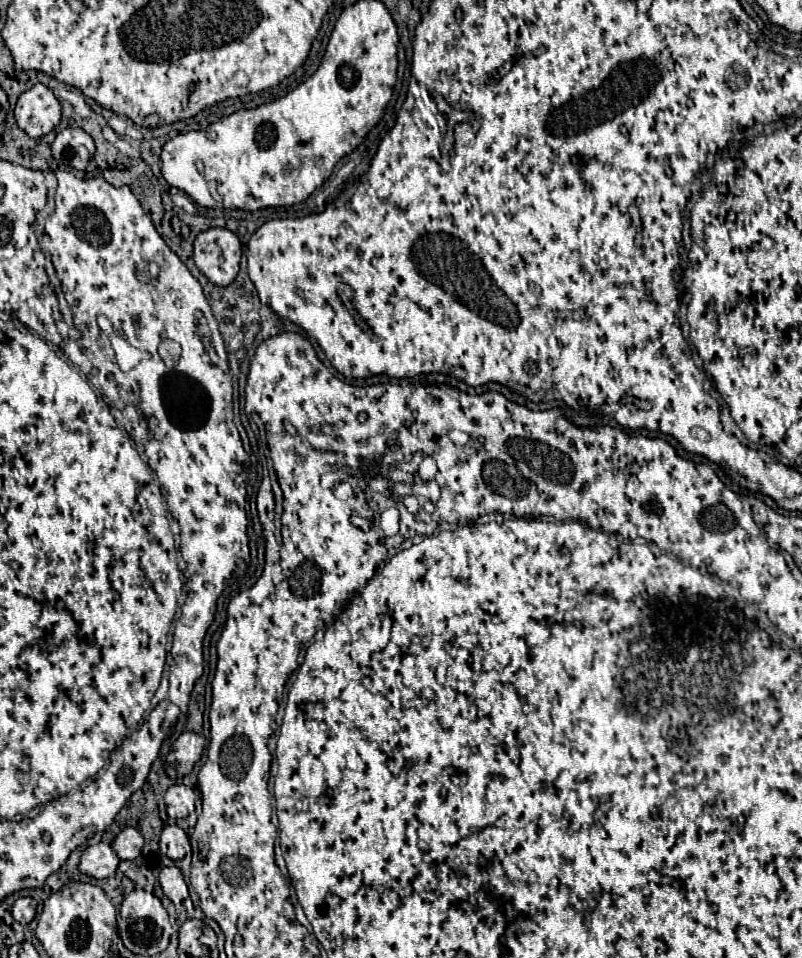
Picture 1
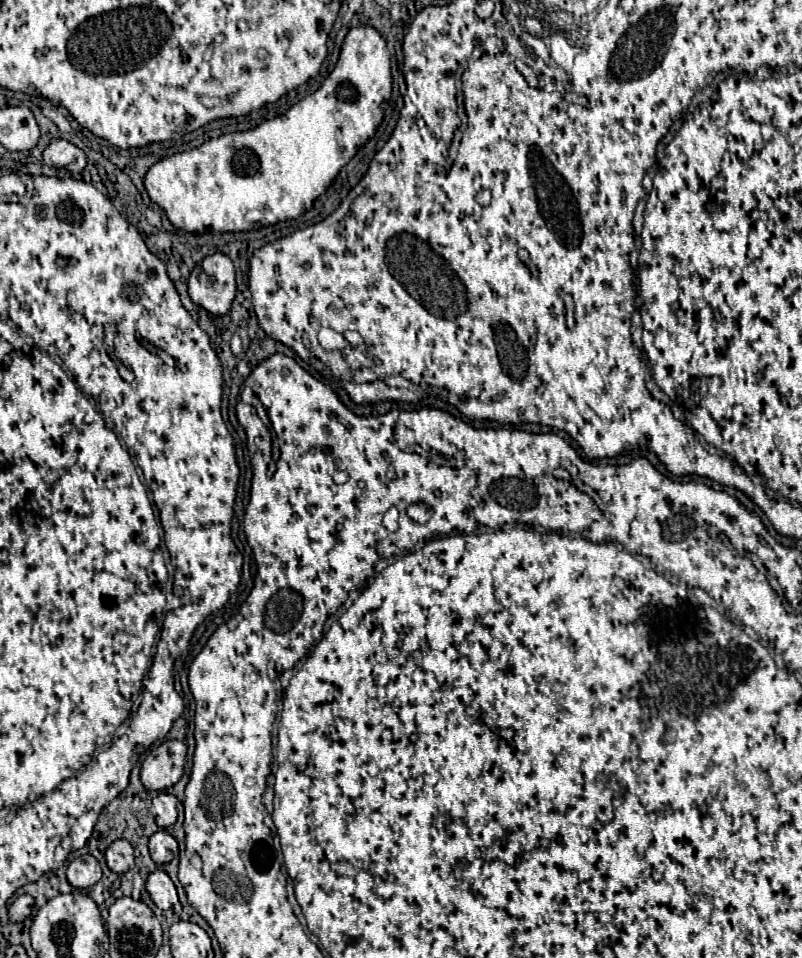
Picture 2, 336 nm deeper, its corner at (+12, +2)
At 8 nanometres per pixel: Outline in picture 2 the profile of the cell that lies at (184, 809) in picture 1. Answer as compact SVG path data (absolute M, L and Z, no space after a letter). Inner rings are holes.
M160 792L152 798L152 814L160 828L170 828L178 820L178 798L170 792Z

